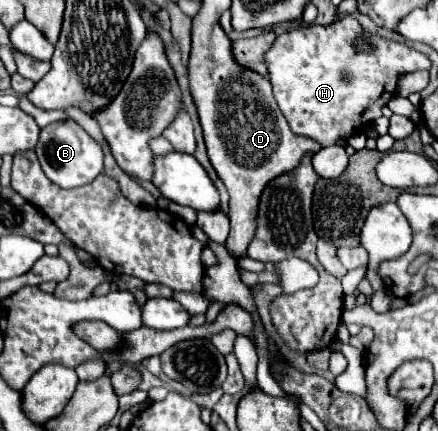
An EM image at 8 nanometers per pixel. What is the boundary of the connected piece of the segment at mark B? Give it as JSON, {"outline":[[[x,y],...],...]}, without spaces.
{"outline":[[[73,119],[55,121],[41,129],[39,143],[35,147],[39,163],[45,175],[63,189],[73,189],[91,183],[99,173],[103,173],[103,147]]]}

